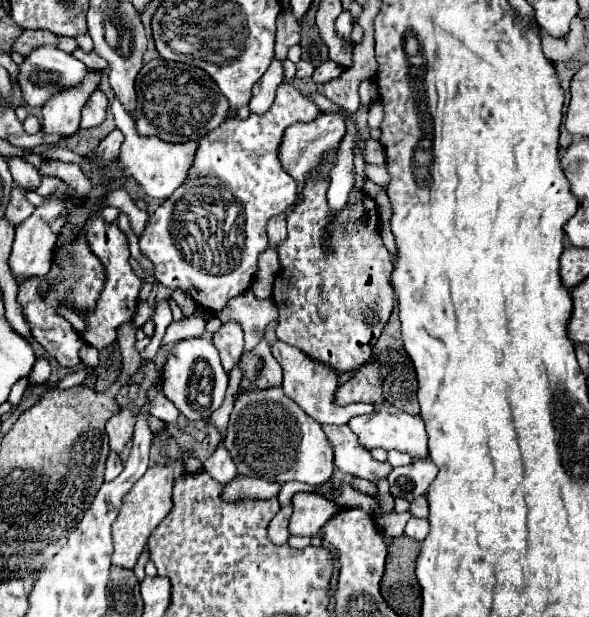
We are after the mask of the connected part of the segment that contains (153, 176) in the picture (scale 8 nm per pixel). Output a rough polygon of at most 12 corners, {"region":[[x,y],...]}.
{"region":[[111,103],[125,135],[115,161],[147,197],[167,199],[187,179],[197,141],[139,135]]}

